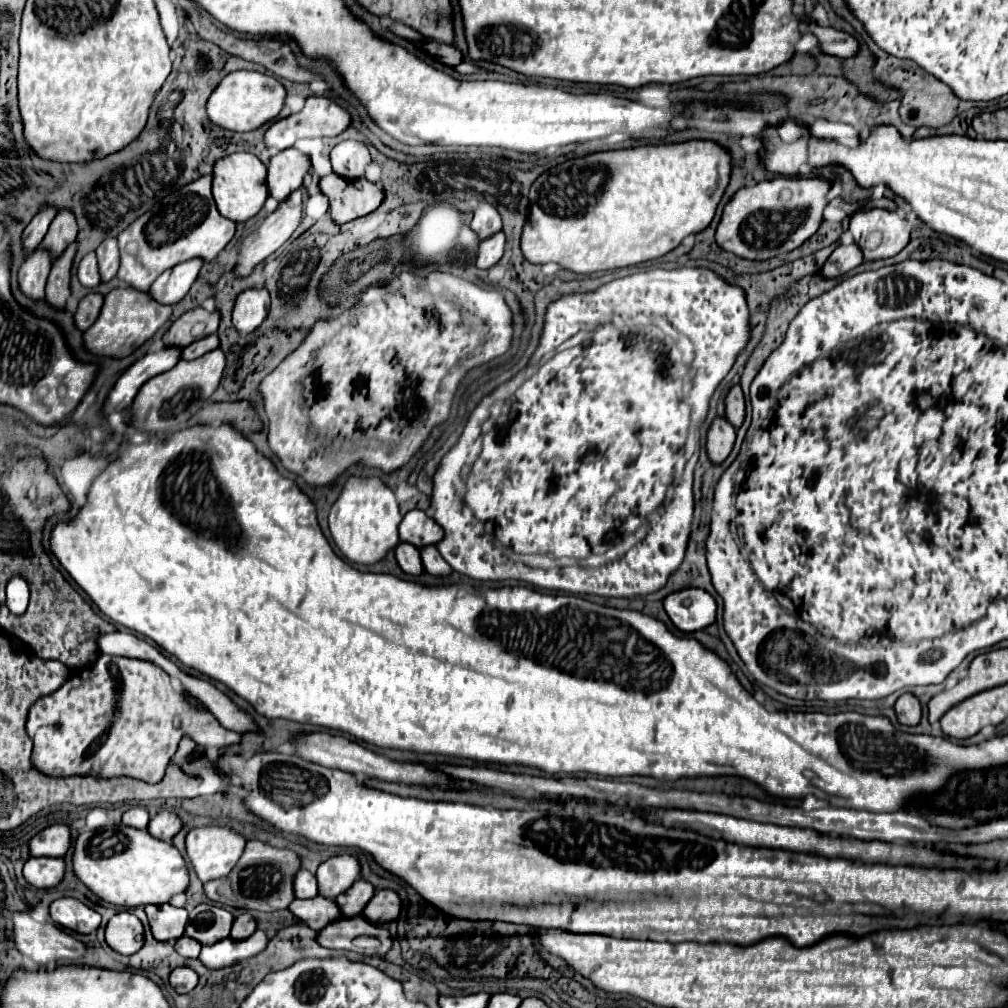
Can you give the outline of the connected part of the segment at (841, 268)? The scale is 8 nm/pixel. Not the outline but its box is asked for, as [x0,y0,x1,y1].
[820,243,864,277]

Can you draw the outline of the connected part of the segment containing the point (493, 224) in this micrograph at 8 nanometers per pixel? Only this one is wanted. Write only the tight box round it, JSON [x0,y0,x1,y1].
[472,201,502,239]

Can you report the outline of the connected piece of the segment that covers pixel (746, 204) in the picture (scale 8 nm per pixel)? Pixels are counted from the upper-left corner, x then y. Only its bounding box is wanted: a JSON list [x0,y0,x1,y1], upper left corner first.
[716,177,830,259]

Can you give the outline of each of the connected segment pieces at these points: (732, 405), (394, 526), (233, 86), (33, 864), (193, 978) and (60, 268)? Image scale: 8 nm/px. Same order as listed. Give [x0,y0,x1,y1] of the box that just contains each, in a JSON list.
[[726,385,744,429],[330,479,402,565],[206,71,286,131],[24,857,66,887],[170,967,198,993],[46,243,76,309]]

